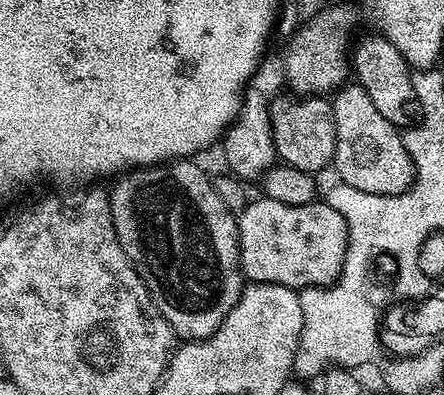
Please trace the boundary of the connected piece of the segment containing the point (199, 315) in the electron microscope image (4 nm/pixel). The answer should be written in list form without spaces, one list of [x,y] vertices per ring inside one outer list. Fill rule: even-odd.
[[[182,159],[163,165],[151,165],[122,173],[112,182],[112,185],[114,184],[113,189],[111,188],[111,192],[109,193],[109,206],[111,207],[111,215],[113,216],[115,235],[123,247],[127,259],[131,259],[135,271],[140,275],[143,283],[149,289],[151,299],[161,313],[161,317],[167,319],[167,323],[173,328],[174,334],[185,343],[202,341],[211,336],[221,326],[226,315],[235,307],[235,303],[241,298],[241,290],[243,288],[241,248],[239,247],[239,239],[237,238],[237,217],[223,203],[223,199],[219,199],[219,195],[215,195],[215,187],[213,186],[210,174],[205,174],[199,166],[192,165],[193,163],[192,160]]]

